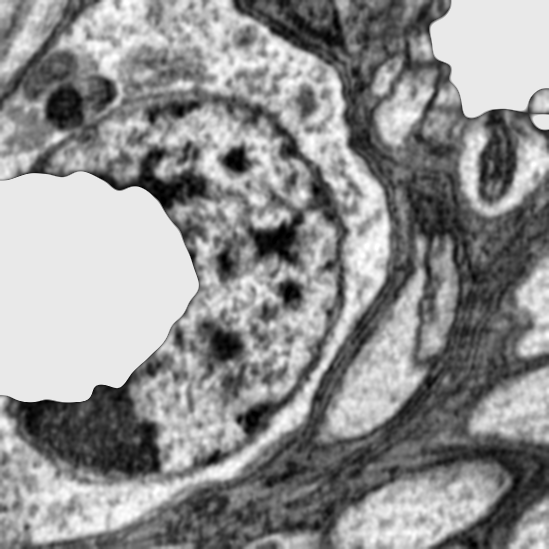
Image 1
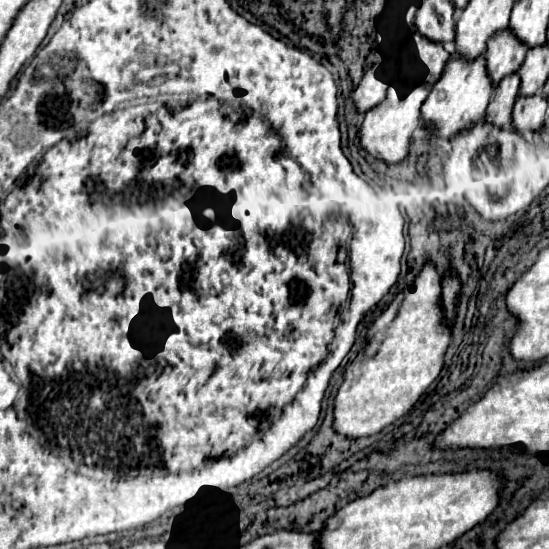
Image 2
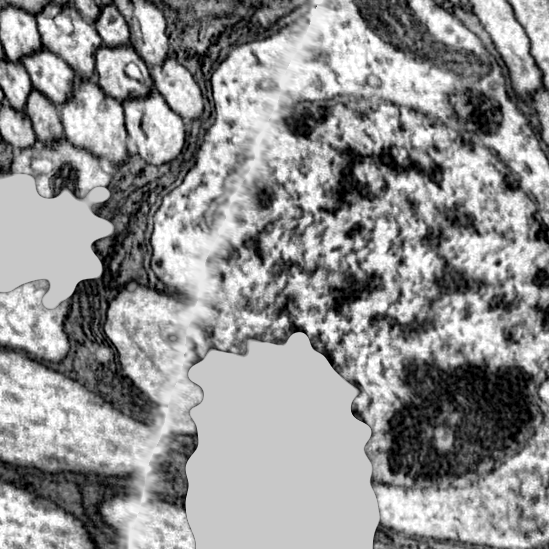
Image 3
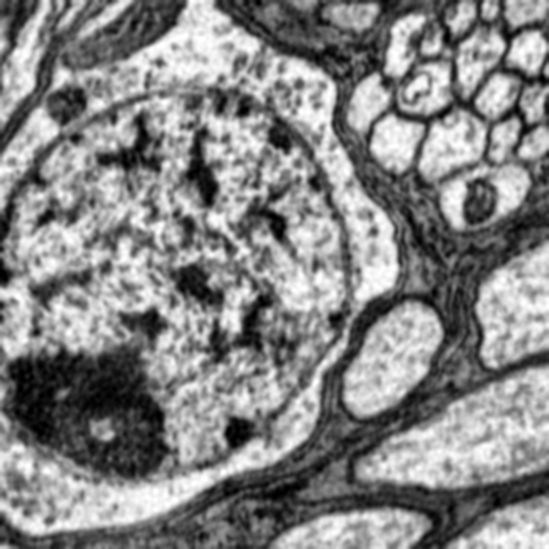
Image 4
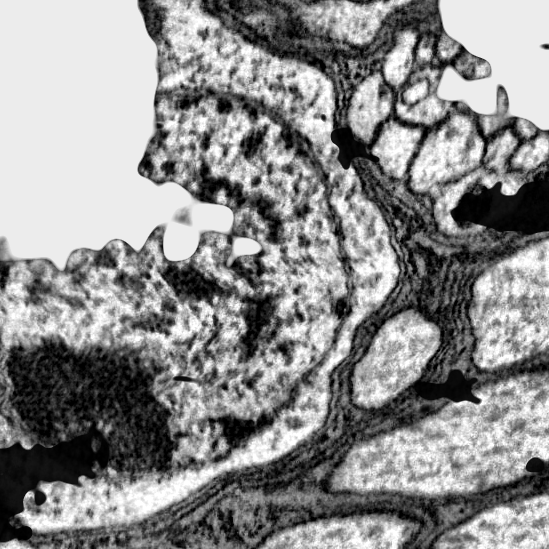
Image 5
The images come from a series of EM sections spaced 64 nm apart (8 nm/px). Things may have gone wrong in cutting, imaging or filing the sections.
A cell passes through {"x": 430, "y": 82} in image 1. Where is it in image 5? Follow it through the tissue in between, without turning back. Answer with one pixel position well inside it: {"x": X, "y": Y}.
{"x": 396, "y": 147}

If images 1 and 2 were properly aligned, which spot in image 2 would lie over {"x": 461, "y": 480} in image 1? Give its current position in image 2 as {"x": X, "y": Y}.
{"x": 469, "y": 478}

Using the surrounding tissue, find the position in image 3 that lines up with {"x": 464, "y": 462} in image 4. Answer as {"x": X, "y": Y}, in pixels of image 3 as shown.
{"x": 87, "y": 455}

